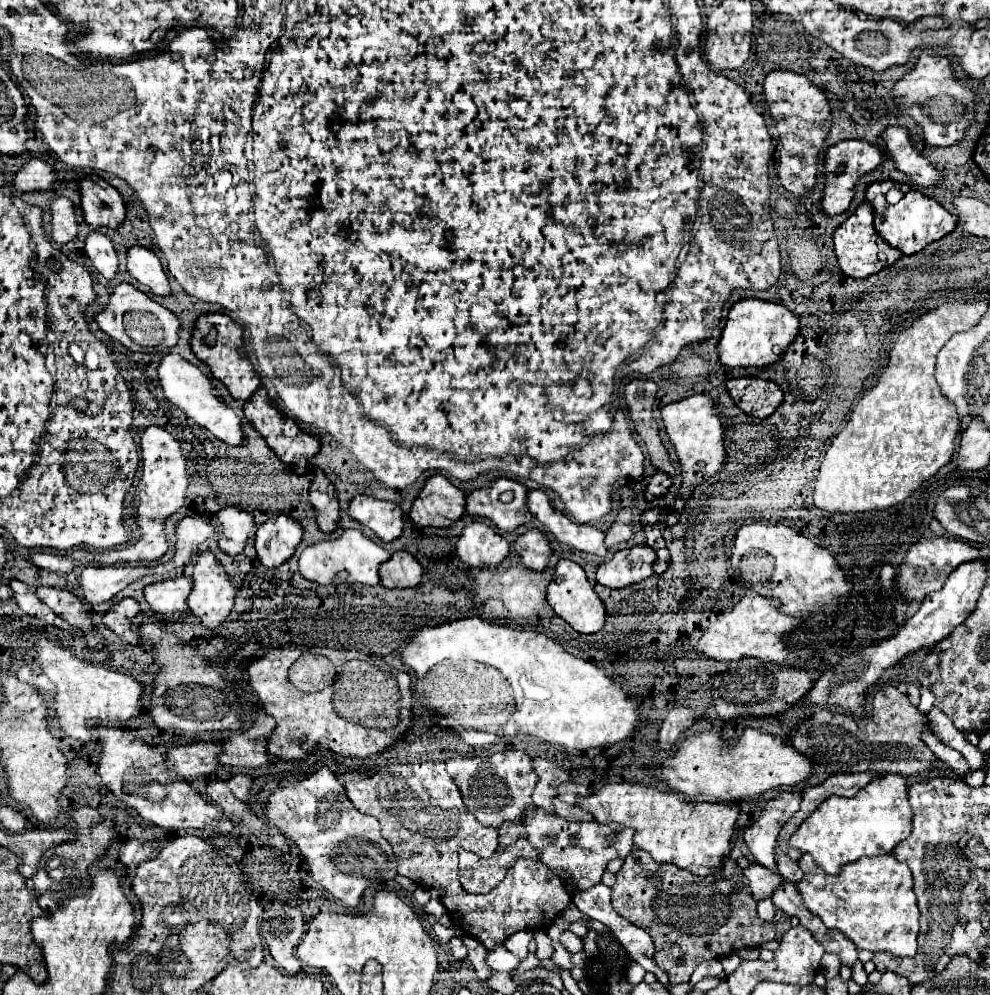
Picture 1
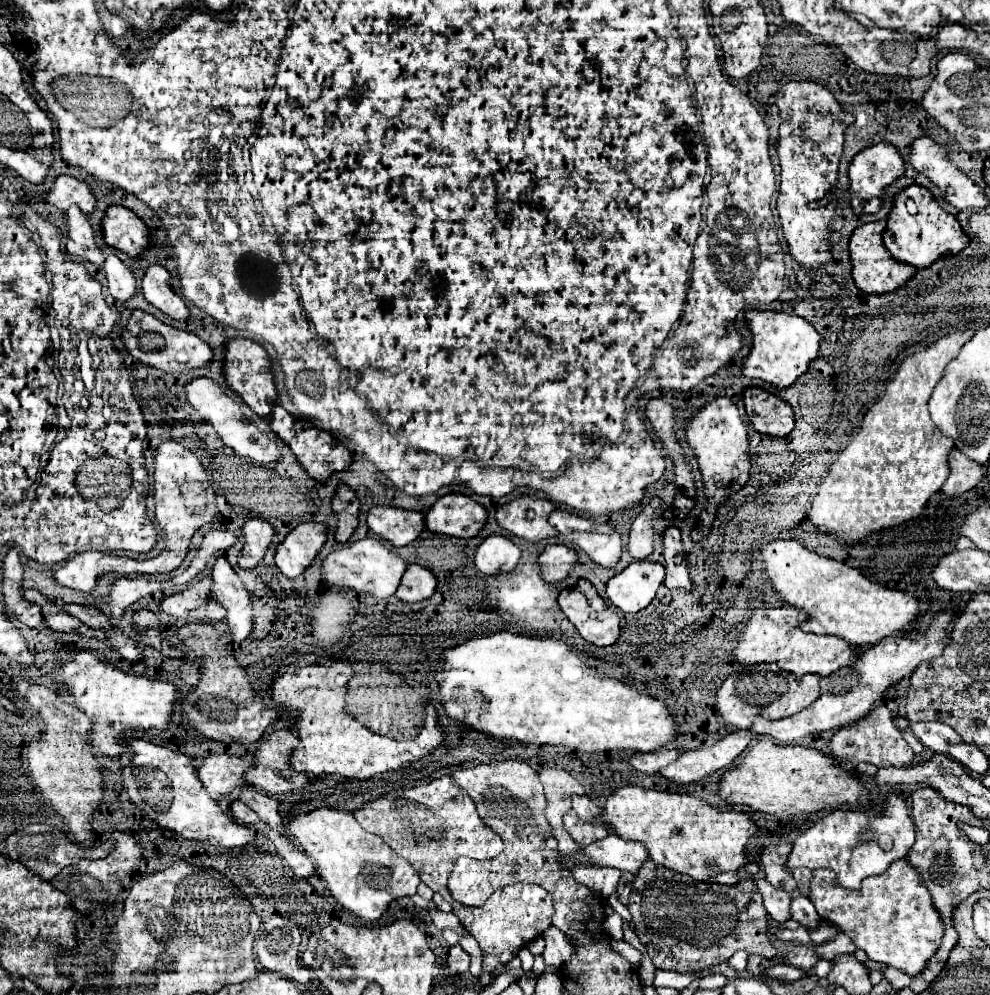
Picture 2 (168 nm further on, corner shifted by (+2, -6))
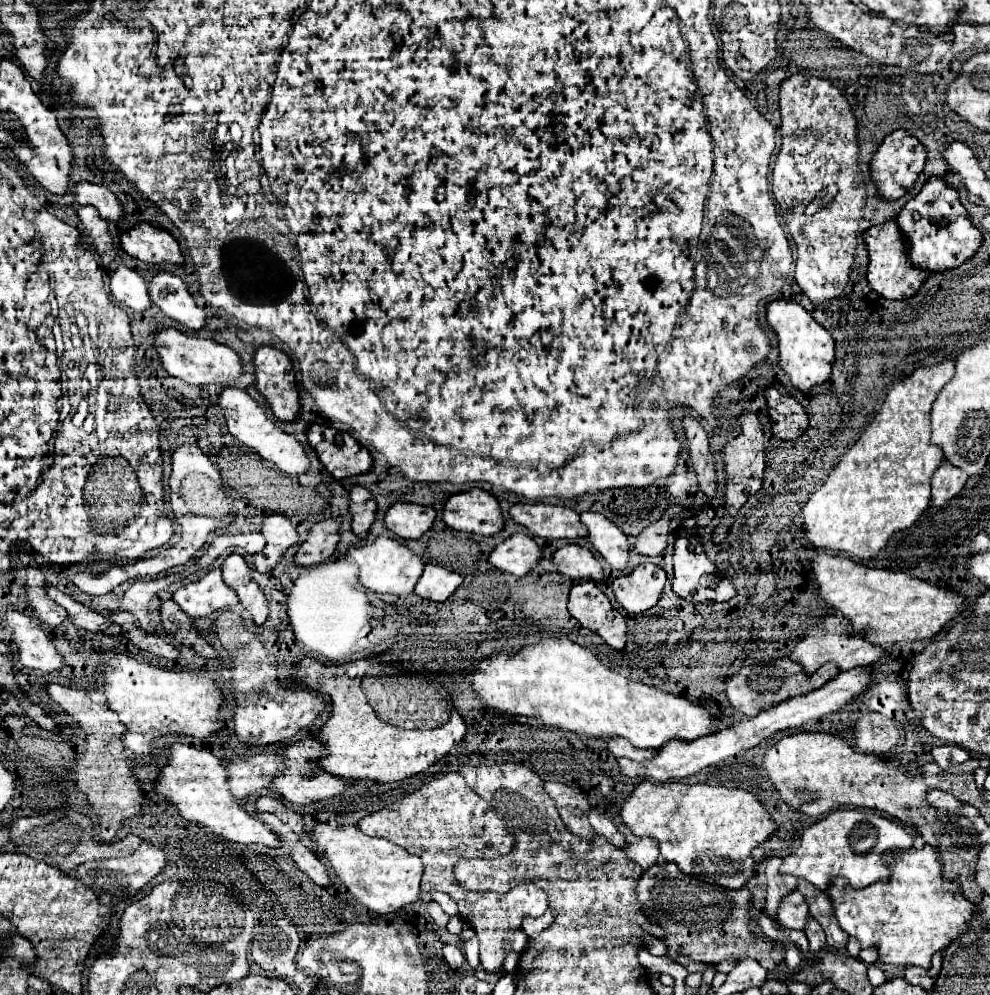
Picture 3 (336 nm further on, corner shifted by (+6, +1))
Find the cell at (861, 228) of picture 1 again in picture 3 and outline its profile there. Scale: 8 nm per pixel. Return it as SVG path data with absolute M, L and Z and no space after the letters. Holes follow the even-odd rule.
M886 221L882 225L874 225L868 231L864 231L864 243L868 249L868 259L870 259L866 281L878 295L888 297L888 299L906 299L920 289L920 285L928 277L928 273L922 269L916 269L916 267L912 267L912 263L908 263L906 247L904 247L902 235L898 231L898 225L894 221Z

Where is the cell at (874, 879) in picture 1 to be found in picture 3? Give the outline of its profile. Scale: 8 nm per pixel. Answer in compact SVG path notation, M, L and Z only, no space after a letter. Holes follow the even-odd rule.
M934 847L898 849L882 859L890 869L890 879L874 883L880 887L852 889L844 877L832 879L828 893L836 919L848 935L860 941L862 949L876 947L880 961L928 969L930 957L968 929L974 905L962 897L956 885L942 879Z

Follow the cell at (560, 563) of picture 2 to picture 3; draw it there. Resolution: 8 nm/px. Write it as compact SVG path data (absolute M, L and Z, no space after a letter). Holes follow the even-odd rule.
M568 543L560 547L552 555L552 563L558 567L558 571L566 577L572 579L592 579L592 581L602 581L604 573L596 557L588 547Z

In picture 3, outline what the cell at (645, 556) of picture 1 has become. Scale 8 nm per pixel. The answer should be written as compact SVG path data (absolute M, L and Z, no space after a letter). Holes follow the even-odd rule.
M642 563L632 569L632 573L616 577L612 581L612 591L616 601L628 613L642 613L656 605L660 599L666 573L654 563Z

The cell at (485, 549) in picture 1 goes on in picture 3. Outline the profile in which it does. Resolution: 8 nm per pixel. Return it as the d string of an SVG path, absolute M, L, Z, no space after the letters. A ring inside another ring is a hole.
M516 533L496 545L488 557L488 563L500 571L524 577L540 561L542 551L530 535Z

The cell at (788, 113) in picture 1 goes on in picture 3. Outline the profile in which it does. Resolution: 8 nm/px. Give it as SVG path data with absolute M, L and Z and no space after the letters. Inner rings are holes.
M792 75L788 77L782 85L780 85L780 111L782 111L782 147L780 153L776 157L776 165L772 171L772 193L776 203L780 205L780 213L784 217L784 223L796 243L796 283L802 287L802 291L814 301L814 303L824 303L830 301L834 297L838 297L848 281L848 275L852 271L852 261L854 261L854 249L856 249L856 231L858 231L858 219L862 217L862 207L864 207L864 179L860 175L860 183L856 183L856 175L858 175L858 139L856 139L856 119L852 115L852 109L848 105L848 101L844 99L844 95L828 81L828 79L820 79L820 77L804 77L804 75ZM812 203L812 215L806 213L806 207Z

